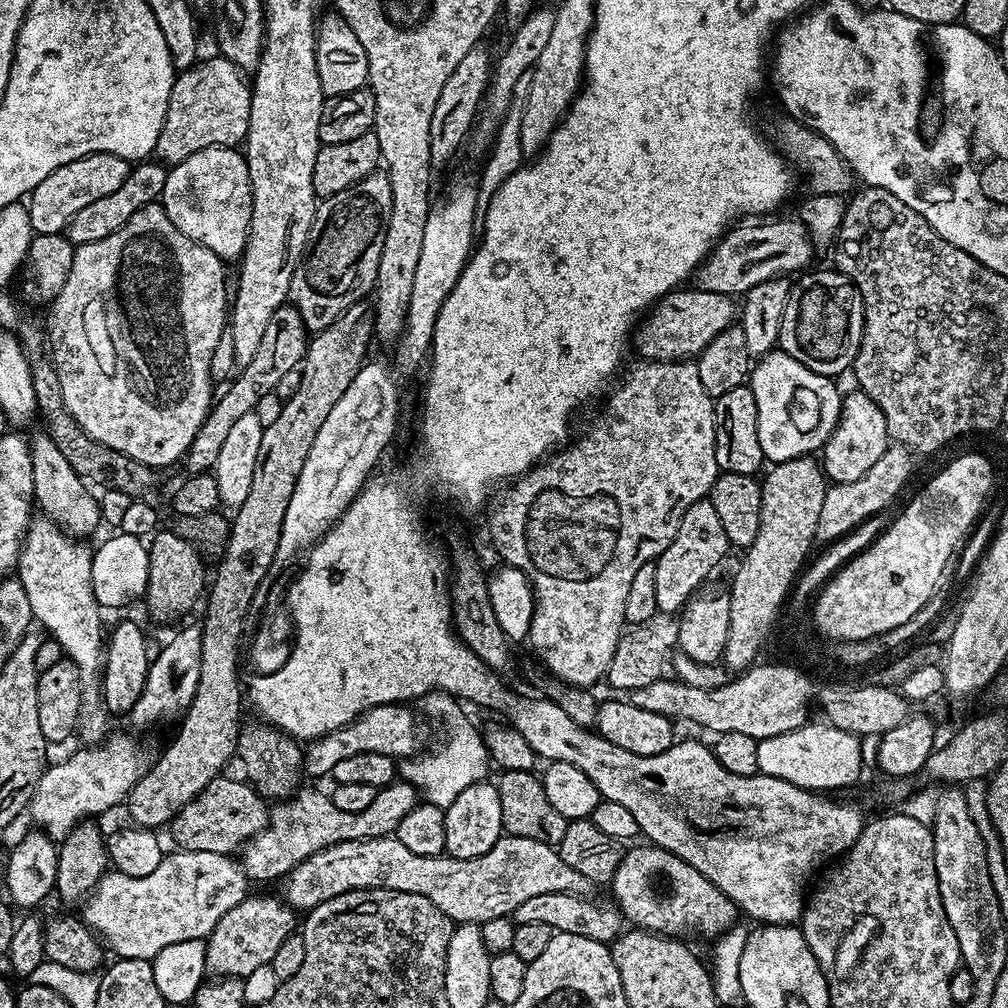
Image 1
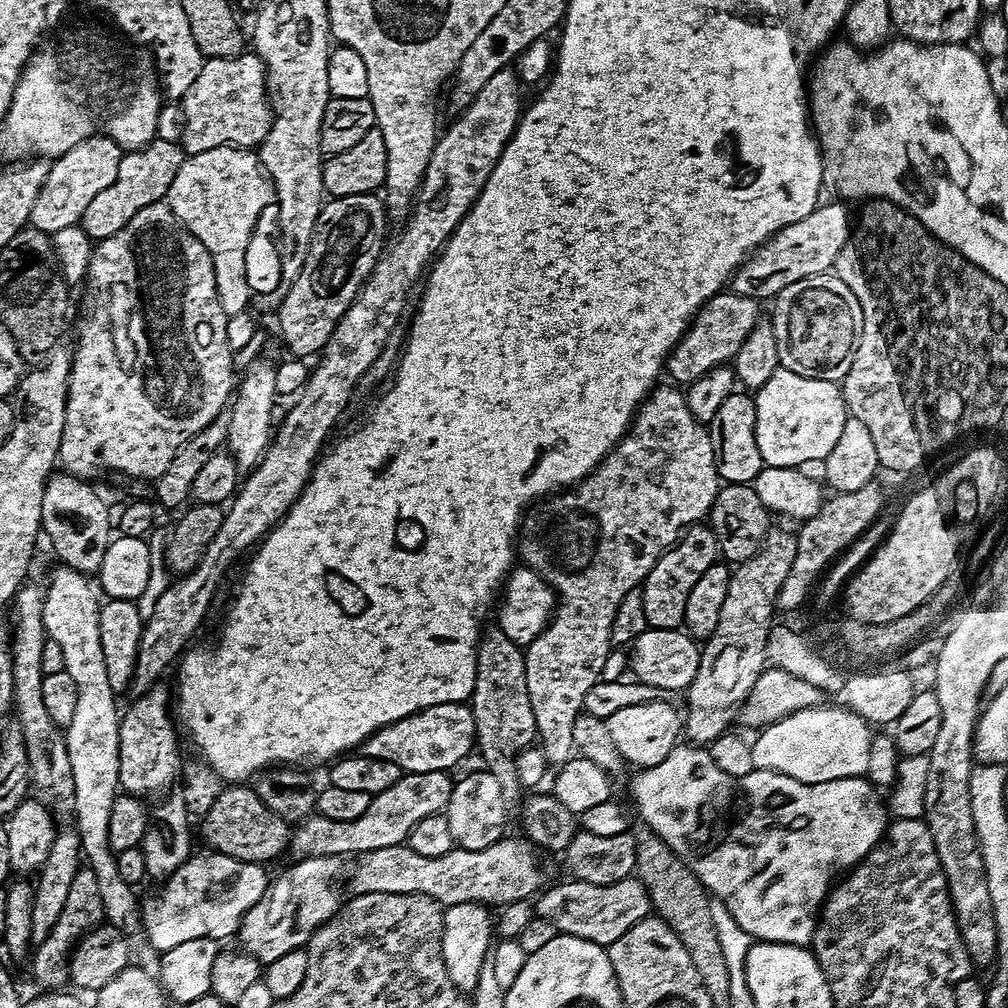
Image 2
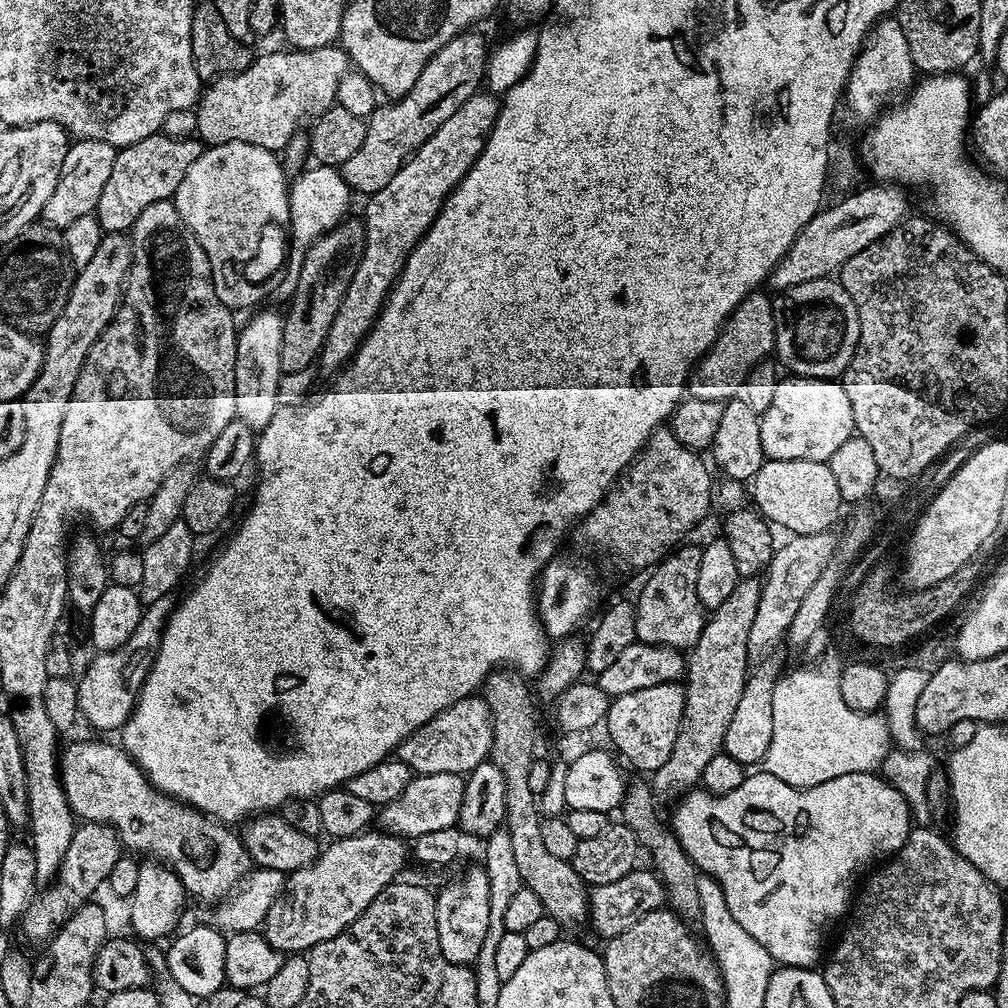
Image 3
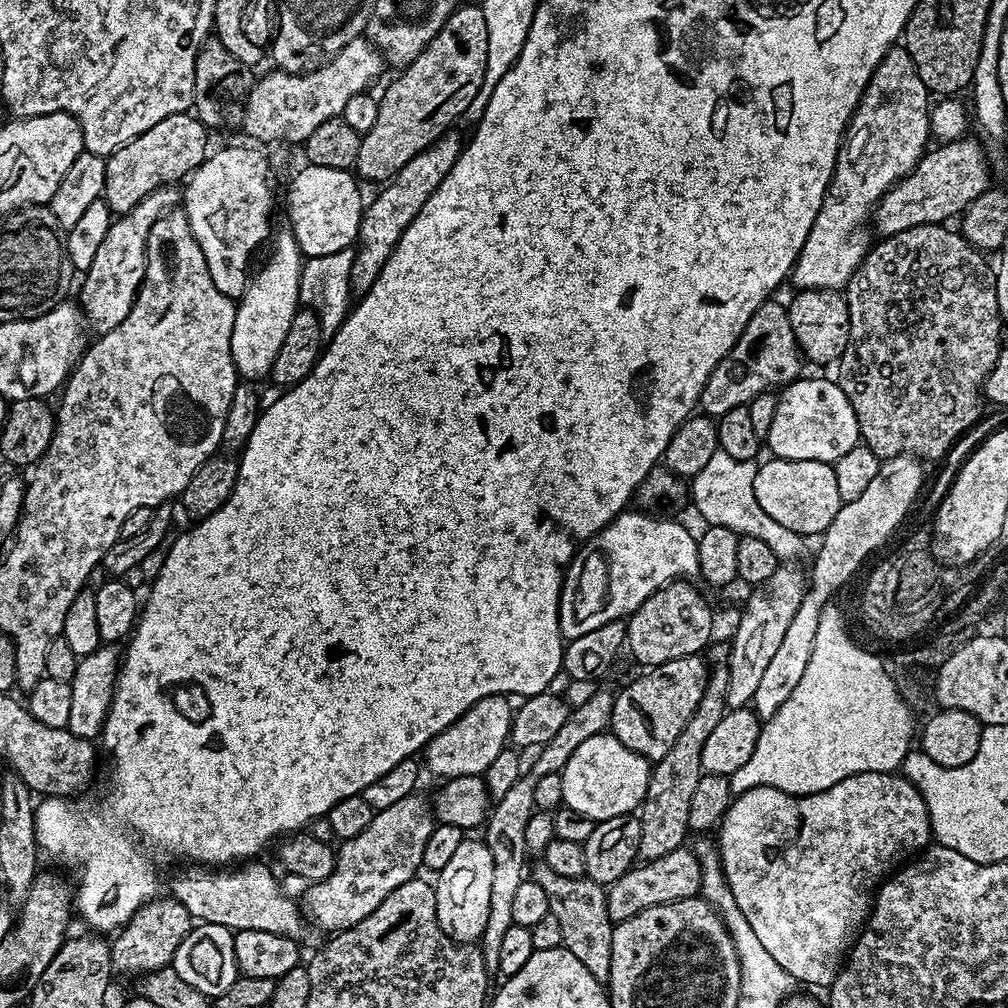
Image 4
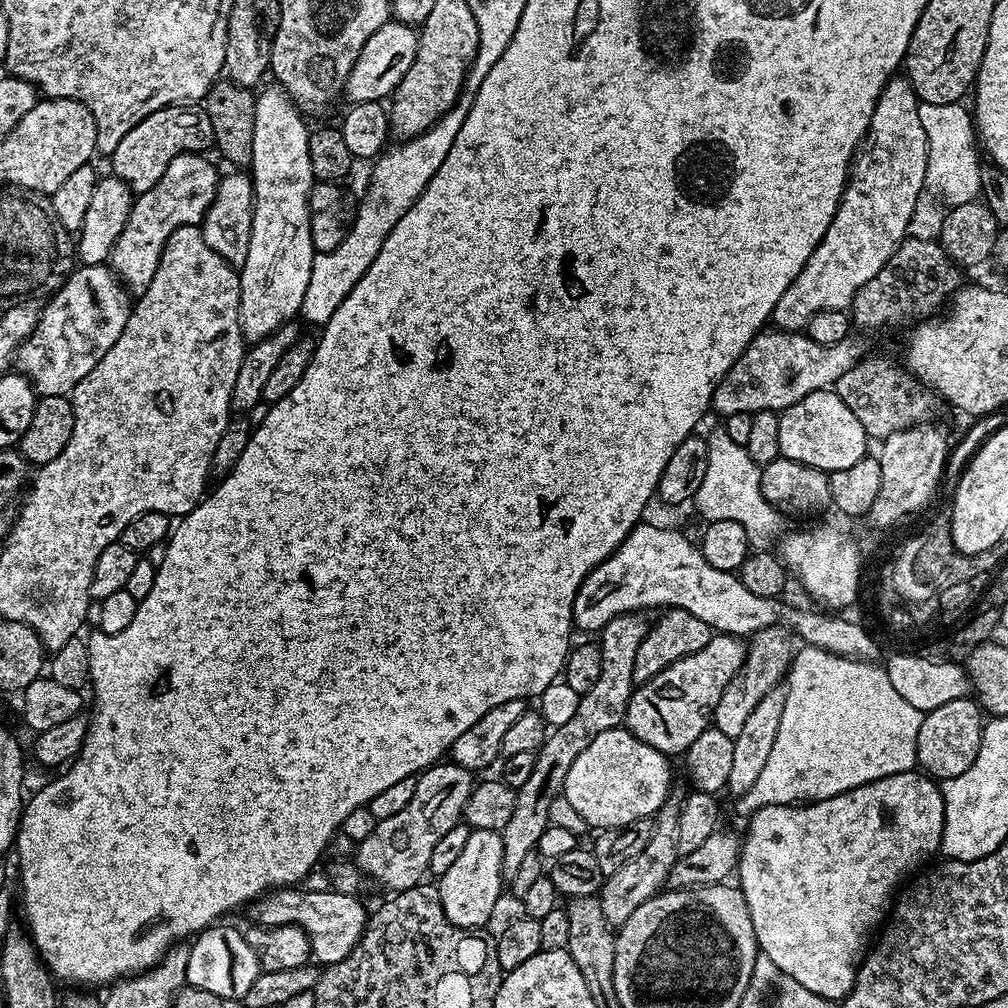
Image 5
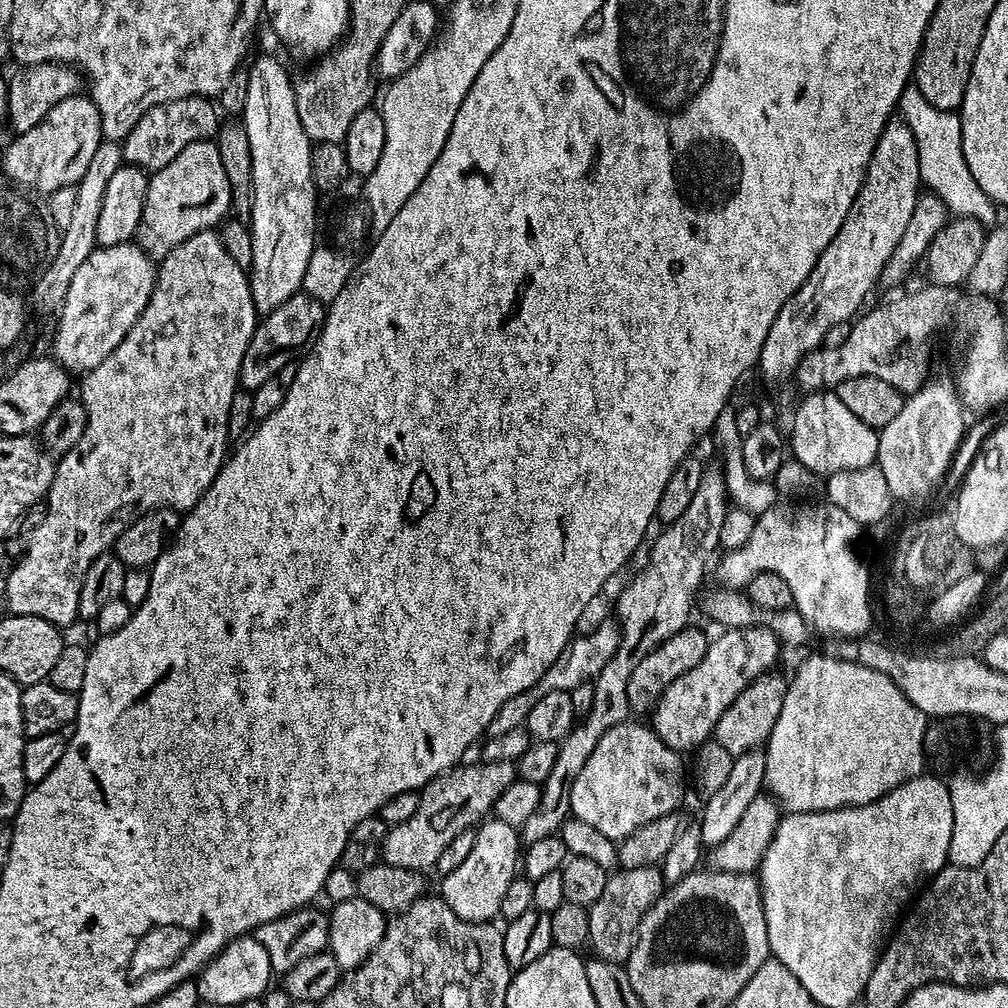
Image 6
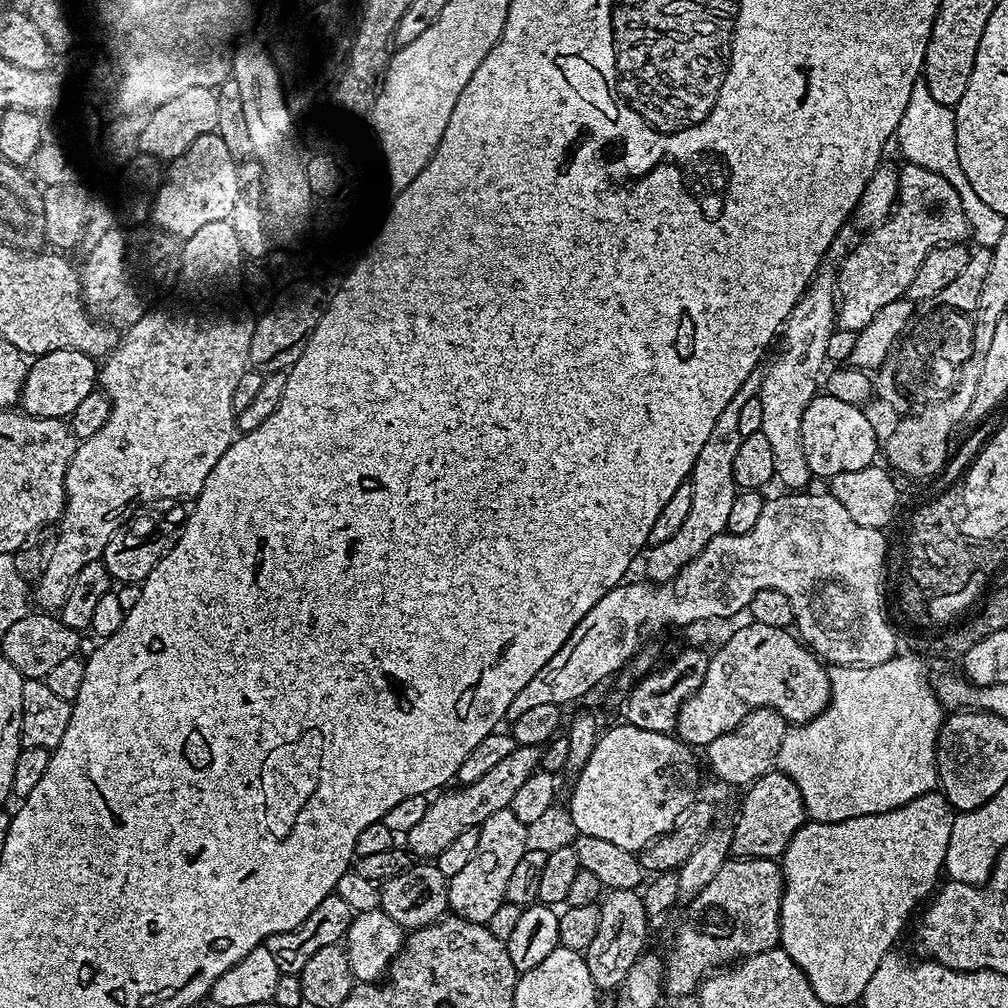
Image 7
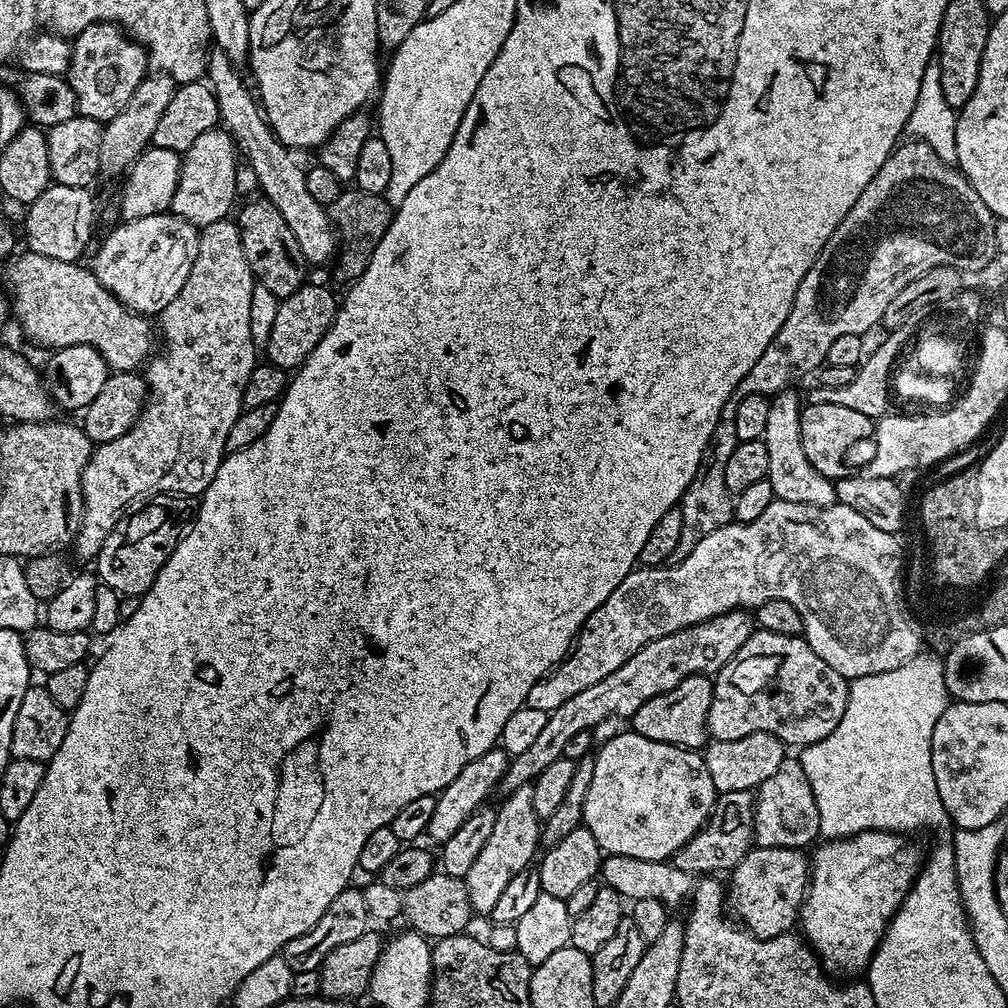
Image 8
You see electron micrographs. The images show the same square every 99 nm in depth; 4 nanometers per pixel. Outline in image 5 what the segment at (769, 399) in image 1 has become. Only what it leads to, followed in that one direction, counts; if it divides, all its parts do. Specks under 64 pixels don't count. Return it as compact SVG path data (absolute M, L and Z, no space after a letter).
M834 390L806 394L802 402L785 408L778 422L778 446L780 455L806 466L816 467L829 474L854 466L862 457L869 455L870 437L862 430L862 422L854 418L850 406L838 398Z

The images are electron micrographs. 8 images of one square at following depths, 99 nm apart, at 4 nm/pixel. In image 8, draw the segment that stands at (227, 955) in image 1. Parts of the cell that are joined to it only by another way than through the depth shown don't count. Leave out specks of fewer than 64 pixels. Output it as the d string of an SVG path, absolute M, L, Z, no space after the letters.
M737 610L721 616L710 618L701 624L689 628L680 628L674 634L666 634L638 650L634 658L630 658L614 674L606 674L602 682L594 682L587 690L574 694L558 706L558 710L549 712L546 727L538 734L536 741L523 754L511 757L502 784L508 792L519 788L527 788L550 766L550 762L563 757L566 746L574 734L592 732L603 720L611 716L631 718L638 706L650 702L650 698L658 698L658 694L666 694L666 690L674 690L682 678L690 678L701 674L715 674L738 654L742 642L754 631L754 620L747 611Z

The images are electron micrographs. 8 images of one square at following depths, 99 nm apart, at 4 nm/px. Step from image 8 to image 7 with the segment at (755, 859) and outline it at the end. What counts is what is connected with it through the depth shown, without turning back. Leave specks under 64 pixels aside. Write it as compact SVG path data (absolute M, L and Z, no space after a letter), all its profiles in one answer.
M730 858L710 878L710 882L696 896L687 901L688 909L676 928L672 949L662 960L662 988L672 996L688 996L697 991L701 980L713 970L731 966L748 956L765 952L780 943L780 907L784 893L784 873L776 860L745 860Z

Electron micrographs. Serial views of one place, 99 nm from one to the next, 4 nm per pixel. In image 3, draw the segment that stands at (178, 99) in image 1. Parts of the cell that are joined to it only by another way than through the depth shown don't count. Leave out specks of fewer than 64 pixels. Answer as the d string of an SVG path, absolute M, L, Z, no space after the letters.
M329 46L287 51L268 52L265 56L257 55L252 64L246 66L246 70L229 76L217 76L203 89L194 113L196 112L196 128L200 131L199 139L205 145L250 142L254 146L262 146L266 150L280 154L287 149L293 136L297 135L299 128L296 127L304 119L307 121L313 114L325 112L336 104L338 82L342 82L344 75L350 71L348 53L343 47Z

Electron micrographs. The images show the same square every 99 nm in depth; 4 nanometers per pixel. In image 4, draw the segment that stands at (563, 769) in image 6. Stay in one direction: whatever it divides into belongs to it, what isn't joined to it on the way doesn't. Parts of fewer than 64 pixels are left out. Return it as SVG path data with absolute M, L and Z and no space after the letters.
M597 690L582 706L572 708L568 713L566 726L550 738L535 753L536 761L532 764L532 773L521 775L514 786L510 786L510 791L502 794L500 800L491 805L486 823L482 828L482 839L488 845L490 858L494 858L494 871L492 884L490 886L490 918L486 918L486 930L481 934L478 944L484 954L486 970L489 974L499 973L498 953L502 947L502 938L506 935L506 930L512 928L512 907L518 886L526 879L526 868L524 872L524 860L529 859L526 851L526 822L530 822L532 813L536 808L534 802L534 786L536 780L551 772L560 772L566 766L570 754L586 742L586 738L594 738L599 732L605 731L612 723L612 711L614 710L615 695L610 691Z

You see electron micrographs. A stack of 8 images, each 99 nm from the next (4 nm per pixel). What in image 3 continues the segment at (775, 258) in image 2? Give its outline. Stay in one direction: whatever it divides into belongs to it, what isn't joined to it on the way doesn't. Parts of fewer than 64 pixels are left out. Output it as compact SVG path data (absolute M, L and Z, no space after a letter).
M872 182L869 185L869 188L857 187L851 194L843 195L846 197L837 204L832 204L829 208L828 205L821 207L813 215L811 222L800 231L798 238L794 238L790 250L772 271L770 284L776 290L793 288L811 280L823 280L839 273L842 265L854 258L854 254L866 250L866 246L878 242L886 234L890 234L890 230L908 219L909 193L901 185L883 182Z

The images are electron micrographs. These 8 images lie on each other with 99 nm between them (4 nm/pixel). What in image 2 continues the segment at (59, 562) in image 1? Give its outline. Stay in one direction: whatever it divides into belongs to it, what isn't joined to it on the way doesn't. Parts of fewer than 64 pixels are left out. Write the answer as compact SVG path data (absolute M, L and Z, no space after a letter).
M56 566L56 569L52 572L52 577L46 580L46 587L44 589L44 605L42 606L42 620L44 622L44 631L47 639L58 642L58 647L62 650L62 658L64 659L64 671L70 674L70 678L74 678L74 682L78 686L78 703L76 703L74 709L74 718L70 718L70 722L63 729L64 741L66 742L66 750L68 751L68 757L70 758L70 770L72 771L72 777L74 778L74 794L72 795L70 804L71 807L76 807L76 824L74 824L74 830L80 836L80 850L83 859L86 861L87 867L94 870L94 874L98 878L98 887L102 890L102 906L104 907L104 915L107 923L114 925L116 928L120 928L124 931L125 936L132 938L135 937L135 932L139 933L142 928L142 912L138 907L138 900L136 904L136 896L134 893L133 885L127 884L121 874L118 872L118 866L116 865L117 853L112 851L110 842L108 841L108 831L110 830L110 810L114 806L116 797L118 795L119 784L119 726L121 719L121 709L116 709L116 700L118 700L118 694L110 686L110 674L106 674L106 657L102 654L102 634L100 633L100 605L101 601L96 600L96 594L98 596L97 589L94 587L87 575L83 572L79 572L77 568L65 568L63 566Z

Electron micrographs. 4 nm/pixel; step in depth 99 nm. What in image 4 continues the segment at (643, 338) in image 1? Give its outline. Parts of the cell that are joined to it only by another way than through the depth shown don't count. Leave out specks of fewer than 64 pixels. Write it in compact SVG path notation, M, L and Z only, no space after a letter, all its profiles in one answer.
M769 298L764 301L762 306L758 306L754 318L750 318L750 322L746 322L746 330L742 330L738 342L734 342L728 355L722 358L722 362L718 362L718 366L714 366L714 370L700 395L698 408L703 415L719 418L729 410L747 406L751 400L758 398L758 394L783 389L792 381L801 379L802 353L799 346L796 345L794 330L790 330L787 307L783 303L781 305L775 304L774 301L775 299Z

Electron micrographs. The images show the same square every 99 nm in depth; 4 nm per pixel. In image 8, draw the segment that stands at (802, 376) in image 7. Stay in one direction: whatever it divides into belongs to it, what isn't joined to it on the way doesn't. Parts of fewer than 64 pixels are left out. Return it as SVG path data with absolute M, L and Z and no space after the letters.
M792 391L778 392L771 397L770 414L766 418L766 430L762 437L768 450L770 465L767 480L777 500L802 502L806 506L825 508L837 503L836 486L833 481L818 474L818 470L814 470L810 458L806 458L806 450L802 450L802 422L800 421L802 396Z

